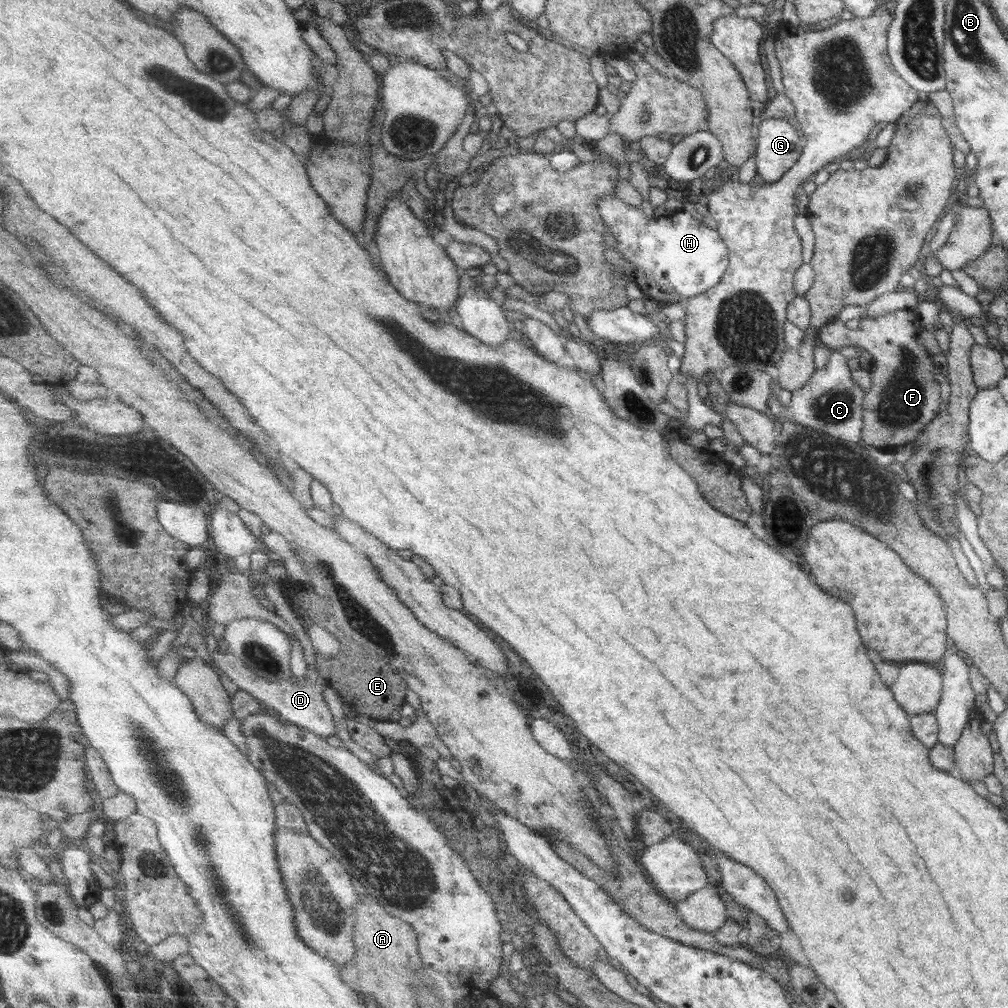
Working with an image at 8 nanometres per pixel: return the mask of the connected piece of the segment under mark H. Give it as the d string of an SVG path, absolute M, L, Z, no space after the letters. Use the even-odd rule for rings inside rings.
M606 196L600 202L599 211L619 241L617 250L636 266L639 288L653 302L685 306L692 297L716 287L728 269L728 247L719 232L704 225L690 212L680 210L667 216L660 210L650 220L638 202L626 204L617 196Z

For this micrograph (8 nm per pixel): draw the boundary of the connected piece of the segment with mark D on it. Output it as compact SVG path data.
M296 624L294 630L298 634L298 636L295 636L295 639L300 642L306 664L308 665L306 679L283 680L280 683L271 682L258 675L258 672L252 670L252 668L249 668L242 658L234 655L230 650L227 650L227 654L221 654L219 653L220 648L218 648L216 654L212 654L212 658L214 658L217 667L235 684L244 691L251 693L265 708L277 713L282 719L298 724L302 728L311 730L322 737L334 736L336 735L336 730L338 730L336 728L337 720L329 702L326 700L325 692L329 682L327 678L324 678L321 668L318 666L321 659L314 656L314 646L312 646L312 640L306 636L304 626Z

